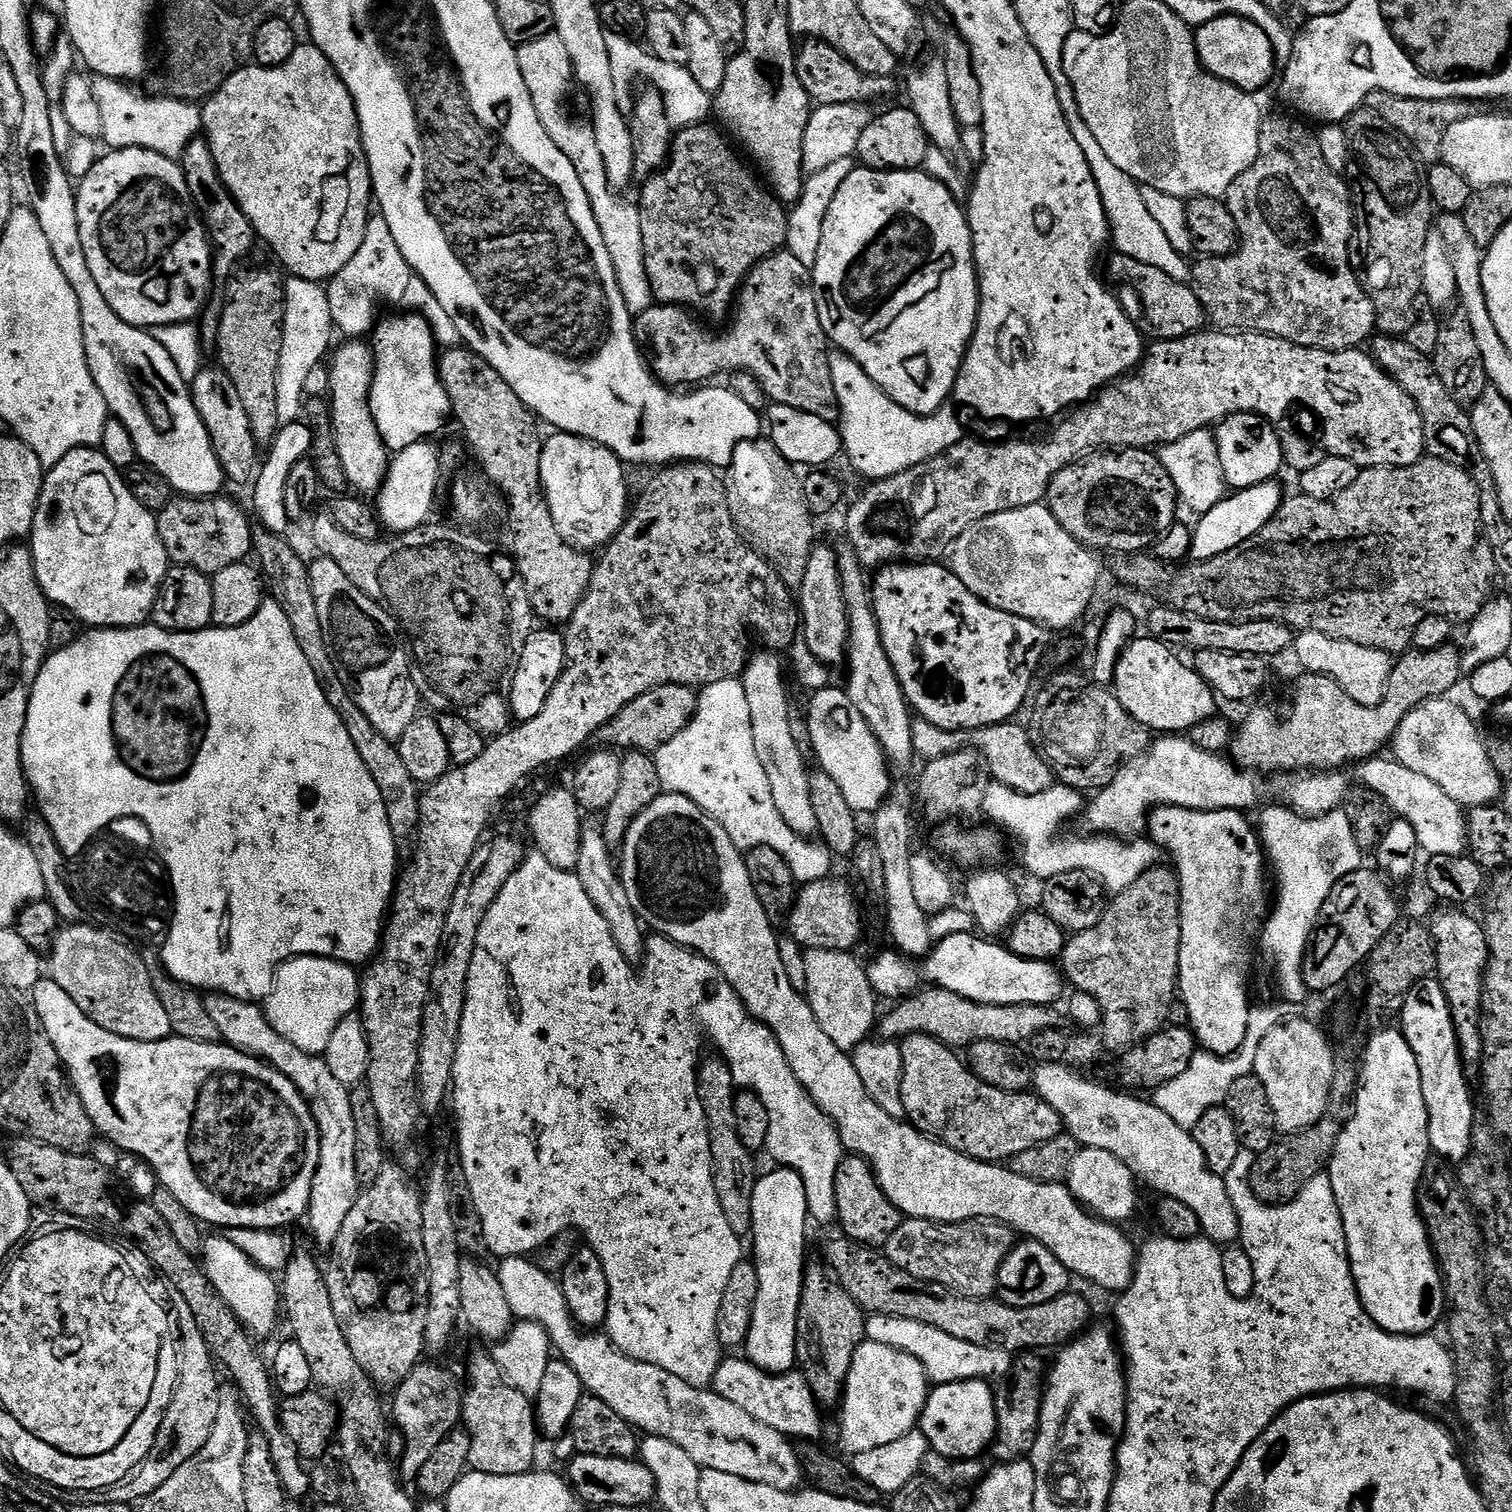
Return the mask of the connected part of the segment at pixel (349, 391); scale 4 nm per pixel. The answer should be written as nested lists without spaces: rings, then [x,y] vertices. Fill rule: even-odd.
[[[363,339],[348,340],[340,349],[338,348],[335,349],[336,357],[335,352],[331,357],[332,369],[328,372],[328,384],[332,387],[330,405],[333,426],[336,428],[337,454],[342,458],[349,485],[357,493],[376,494],[379,493],[388,474],[390,453],[384,445],[384,439],[378,434],[378,426],[374,422],[374,414],[368,401],[376,369],[372,350]]]

